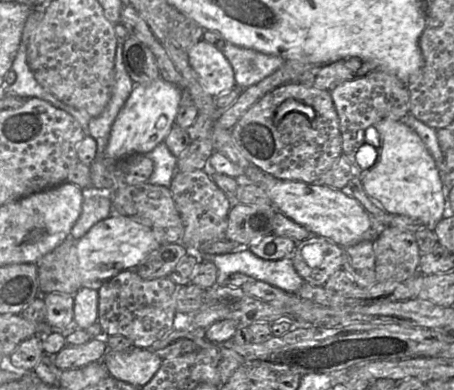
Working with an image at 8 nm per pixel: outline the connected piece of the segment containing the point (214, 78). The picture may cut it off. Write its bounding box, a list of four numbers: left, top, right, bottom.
[188,39,235,98]

